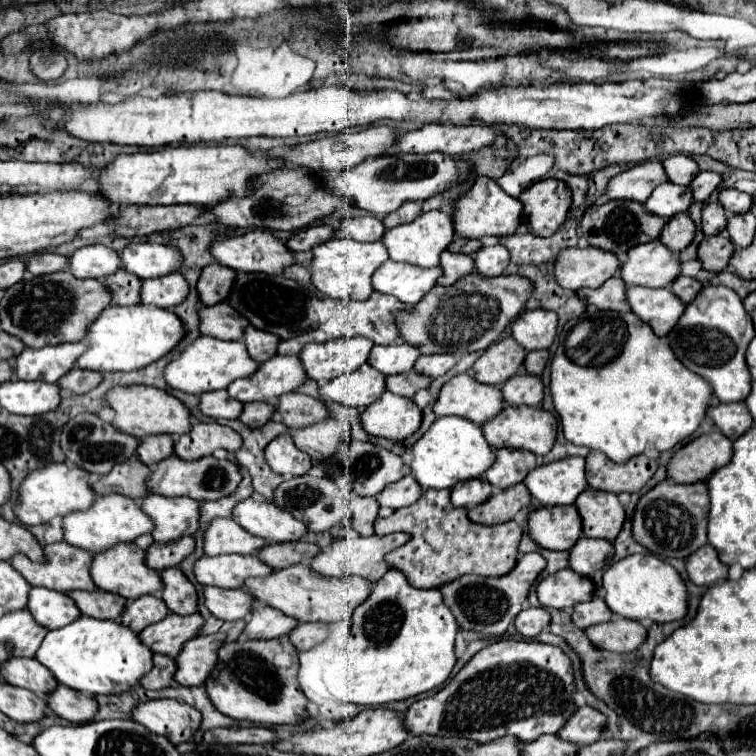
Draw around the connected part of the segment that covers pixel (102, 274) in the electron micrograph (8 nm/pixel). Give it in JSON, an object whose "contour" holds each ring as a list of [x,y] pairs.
{"contour":[[[89,245],[77,249],[69,257],[69,273],[77,279],[105,279],[121,267],[117,251],[105,245]]]}

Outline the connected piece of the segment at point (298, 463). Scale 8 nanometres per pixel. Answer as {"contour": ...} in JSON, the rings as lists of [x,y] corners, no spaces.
{"contour":[[[281,435],[265,447],[265,461],[269,463],[271,471],[285,479],[305,475],[311,469],[309,455],[301,453],[289,435]]]}

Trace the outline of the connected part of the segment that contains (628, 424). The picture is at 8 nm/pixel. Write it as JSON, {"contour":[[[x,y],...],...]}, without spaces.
{"contour":[[[589,307],[583,315],[571,319],[563,327],[551,359],[549,389],[565,439],[573,445],[601,451],[615,463],[623,463],[629,457],[643,453],[649,445],[657,451],[673,449],[699,427],[711,395],[709,383],[677,363],[671,347],[667,347],[667,343],[635,313],[599,311],[595,307]]]}

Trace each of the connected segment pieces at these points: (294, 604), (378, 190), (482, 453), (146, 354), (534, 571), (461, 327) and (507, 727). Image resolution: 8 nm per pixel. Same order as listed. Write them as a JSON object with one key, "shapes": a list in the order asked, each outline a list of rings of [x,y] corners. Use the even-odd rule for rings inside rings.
{"shapes":[[[[291,565],[285,569],[271,571],[265,577],[251,577],[245,581],[245,589],[249,595],[253,595],[255,601],[261,601],[269,607],[275,607],[283,611],[285,615],[299,619],[299,623],[305,621],[341,621],[351,619],[355,607],[363,603],[369,595],[369,583],[361,577],[321,577],[307,565]]],[[[429,153],[429,155],[379,155],[361,161],[357,167],[341,171],[341,173],[323,173],[323,187],[341,199],[353,201],[355,207],[365,209],[373,215],[385,217],[391,211],[399,209],[405,201],[425,201],[431,195],[463,181],[469,175],[469,165],[463,161],[455,161],[449,155]]],[[[461,417],[435,419],[423,437],[415,441],[411,455],[413,459],[407,467],[423,489],[451,489],[459,481],[483,477],[485,469],[489,469],[495,459],[493,449],[487,445],[481,433],[481,427]]],[[[131,305],[131,307],[107,307],[101,315],[91,323],[85,335],[87,351],[77,359],[77,367],[89,371],[133,371],[147,367],[149,363],[167,355],[185,335],[183,321],[161,307],[145,307],[145,305]]],[[[525,553],[517,557],[517,565],[503,577],[481,577],[481,575],[461,575],[451,583],[439,587],[443,595],[443,603],[453,611],[459,629],[477,631],[485,635],[499,637],[511,625],[511,621],[521,611],[523,601],[527,599],[527,591],[543,571],[545,559],[539,553]]],[[[469,273],[465,279],[459,279],[451,287],[441,287],[435,285],[421,303],[411,307],[409,311],[397,311],[395,313],[395,323],[399,329],[399,337],[407,343],[417,347],[423,355],[435,355],[435,353],[475,353],[487,349],[497,337],[503,333],[503,329],[523,311],[525,301],[531,295],[531,283],[529,279],[521,279],[519,275],[501,275],[501,277],[483,277],[479,273]]],[[[497,641],[477,655],[437,693],[417,699],[403,719],[405,729],[411,735],[441,735],[463,737],[471,741],[493,741],[503,735],[513,735],[519,741],[533,741],[543,733],[557,733],[563,723],[577,709],[571,699],[573,693],[573,669],[569,657],[553,645],[539,641]]]]}

